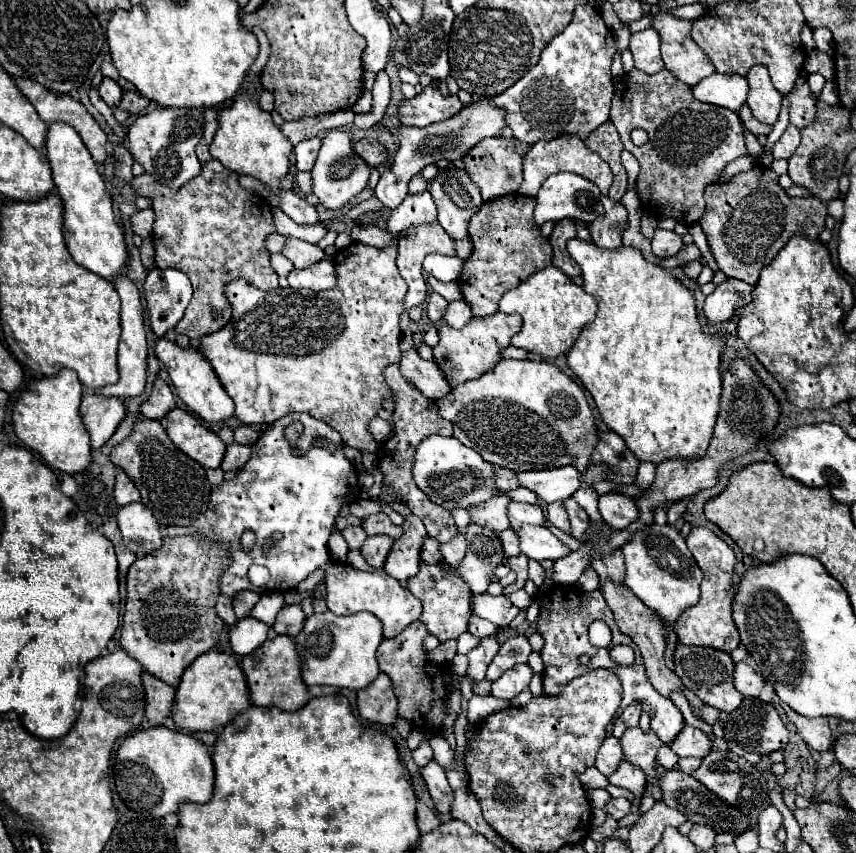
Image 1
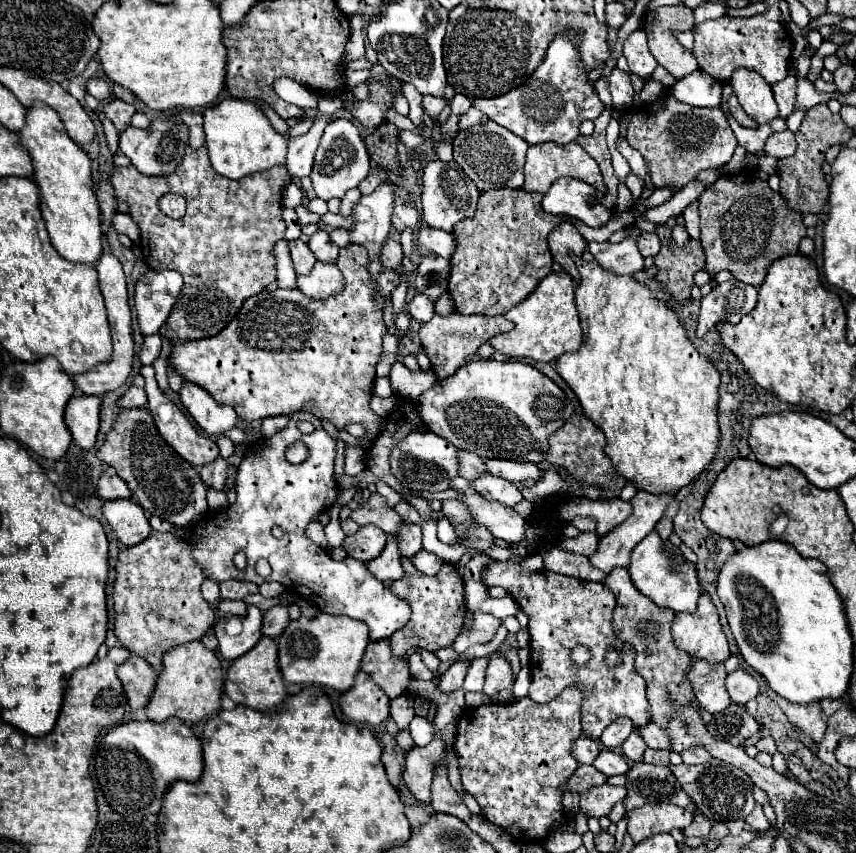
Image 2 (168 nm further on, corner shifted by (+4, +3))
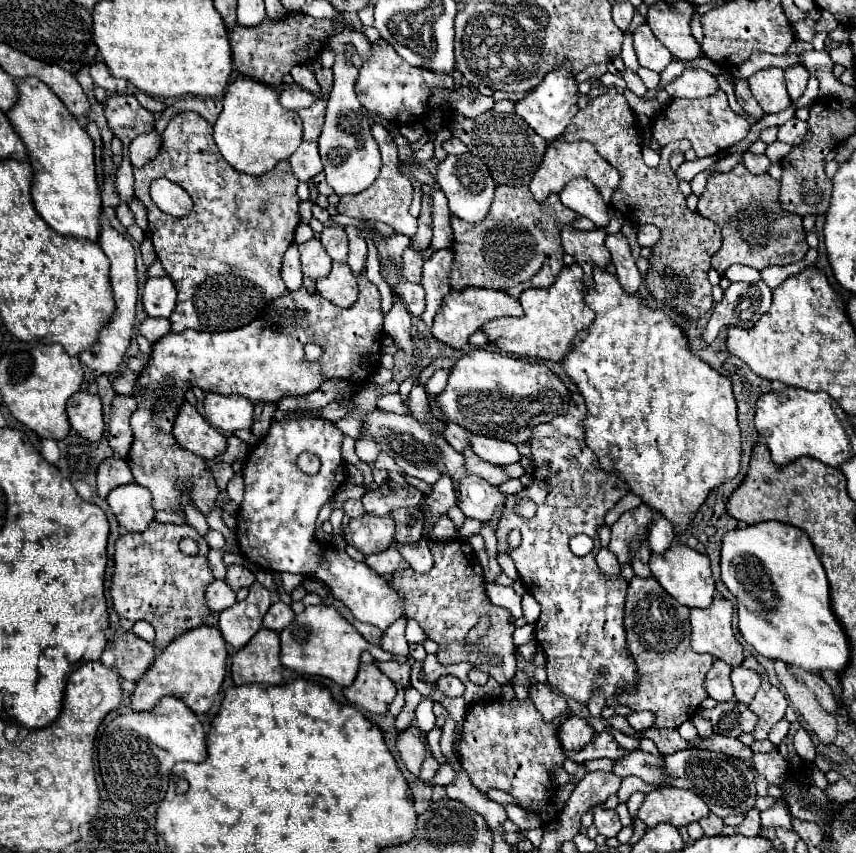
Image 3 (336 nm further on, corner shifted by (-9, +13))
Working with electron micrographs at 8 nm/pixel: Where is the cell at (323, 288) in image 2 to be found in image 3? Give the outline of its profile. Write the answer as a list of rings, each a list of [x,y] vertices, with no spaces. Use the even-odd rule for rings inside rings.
[[[332,263],[332,271],[326,279],[316,283],[318,293],[338,307],[352,307],[358,297],[356,277],[346,263]]]

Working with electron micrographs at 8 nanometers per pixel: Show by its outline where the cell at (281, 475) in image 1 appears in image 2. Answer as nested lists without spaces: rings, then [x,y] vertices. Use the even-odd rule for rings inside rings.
[[[293,413],[289,417],[291,419],[283,431],[275,433],[269,439],[257,441],[247,449],[237,471],[235,503],[221,511],[207,513],[191,529],[191,537],[185,541],[191,549],[191,557],[215,583],[239,579],[257,585],[261,585],[263,579],[257,575],[255,563],[259,557],[265,557],[273,569],[265,581],[281,583],[287,591],[311,599],[325,613],[347,615],[365,621],[369,625],[371,641],[387,639],[409,621],[409,603],[397,597],[379,579],[375,579],[369,569],[365,569],[365,563],[357,559],[333,561],[329,553],[325,553],[305,535],[305,529],[315,519],[315,515],[327,511],[335,503],[339,493],[335,481],[335,441],[329,437],[315,415]],[[299,419],[315,423],[315,431],[311,435],[299,433]],[[295,441],[303,441],[311,453],[301,465],[291,465],[283,457],[283,449],[287,449]],[[275,525],[283,529],[281,539],[275,539],[271,535],[271,529]],[[237,551],[247,553],[245,569],[237,569],[233,563],[233,555]]]

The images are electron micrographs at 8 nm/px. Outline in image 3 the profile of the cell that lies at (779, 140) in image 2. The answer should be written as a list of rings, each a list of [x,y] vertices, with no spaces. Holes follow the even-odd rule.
[[[792,117],[784,125],[778,127],[778,139],[788,145],[794,145],[794,147],[804,141],[806,133],[808,133],[808,123],[800,121],[798,117]]]

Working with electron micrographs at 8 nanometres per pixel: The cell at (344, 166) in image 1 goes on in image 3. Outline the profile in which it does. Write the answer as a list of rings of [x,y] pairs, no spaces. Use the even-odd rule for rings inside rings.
[[[334,29],[334,35],[330,35],[330,49],[334,51],[336,59],[332,65],[334,73],[334,87],[330,91],[330,99],[326,105],[326,121],[322,127],[322,135],[318,139],[318,149],[320,157],[324,163],[324,175],[328,185],[336,191],[336,195],[350,195],[350,193],[360,193],[366,187],[374,183],[380,171],[380,151],[378,143],[374,141],[370,133],[370,119],[366,109],[362,109],[354,83],[358,79],[358,69],[352,65],[350,59],[346,59],[344,47],[352,44],[361,59],[367,59],[372,51],[372,46],[368,38],[361,32],[352,29]]]

